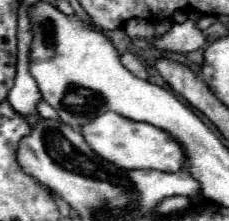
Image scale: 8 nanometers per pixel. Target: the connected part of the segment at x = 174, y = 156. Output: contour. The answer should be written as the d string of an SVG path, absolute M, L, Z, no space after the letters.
M105 112L81 126L81 134L87 144L105 160L117 164L119 168L145 168L159 172L177 172L185 164L183 146L177 144L165 130L155 128L145 122L133 122L117 112Z

